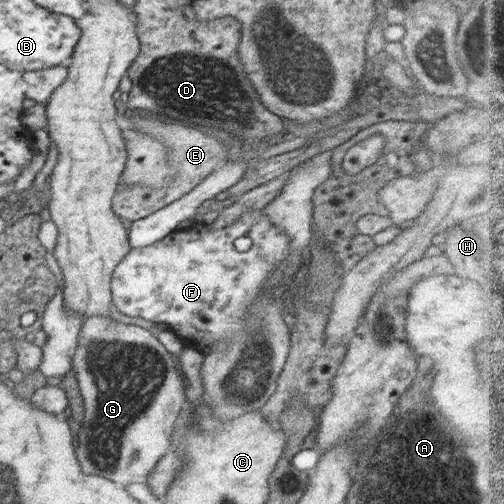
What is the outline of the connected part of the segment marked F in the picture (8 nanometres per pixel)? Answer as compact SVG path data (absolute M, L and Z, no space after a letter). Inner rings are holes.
M262 209L243 212L240 219L219 229L196 221L190 228L174 230L150 246L131 248L116 265L111 276L112 302L123 315L169 325L169 330L184 344L189 342L202 353L208 354L220 340L226 338L230 342L238 332L244 330L242 321L246 319L251 302L265 291L270 294L269 300L274 299L274 294L270 292L272 284L269 284L269 278L283 264L283 260L287 260L290 247L287 232L272 224ZM242 236L252 239L252 246L248 251L240 252L234 247L234 240Z

